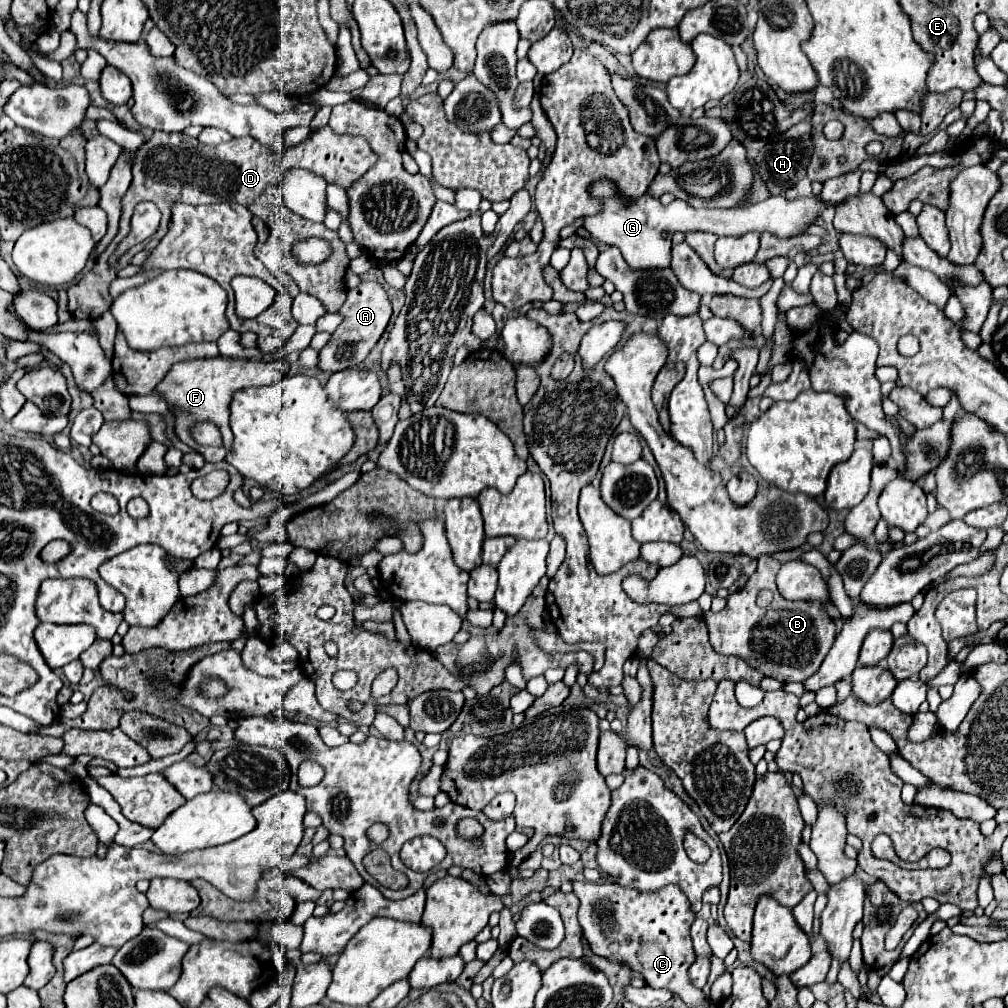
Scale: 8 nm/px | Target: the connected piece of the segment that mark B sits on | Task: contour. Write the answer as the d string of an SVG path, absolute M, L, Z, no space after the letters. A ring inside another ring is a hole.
M761 555L755 575L749 577L745 587L729 595L723 611L707 611L705 623L709 627L711 647L721 655L735 655L747 661L753 669L761 671L765 677L773 677L781 683L805 681L825 659L827 651L835 641L835 623L819 603L809 601L787 601L779 595L775 577L779 571L779 561L771 555ZM761 589L773 591L773 603L765 609L755 605L757 593Z

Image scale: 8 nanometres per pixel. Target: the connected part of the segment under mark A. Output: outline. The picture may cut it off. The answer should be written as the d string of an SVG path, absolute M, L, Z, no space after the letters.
M367 281L355 289L347 291L347 301L341 305L339 315L343 315L343 323L331 335L331 341L319 353L319 369L321 371L343 371L357 367L377 345L381 339L389 319L391 319L391 301L385 289L379 283Z

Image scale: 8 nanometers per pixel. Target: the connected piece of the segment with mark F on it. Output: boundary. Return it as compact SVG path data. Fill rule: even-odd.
M213 357L213 359L193 359L193 361L183 361L175 363L171 371L165 375L165 379L155 387L155 393L165 397L167 405L173 407L175 411L175 435L179 441L189 445L191 449L199 451L205 461L223 461L227 453L233 447L233 431L229 425L229 403L233 397L233 391L243 389L243 387L259 387L259 385L271 385L279 383L289 371L289 363L285 359L279 361L263 361L263 363L235 363L235 359L223 359L223 357ZM211 419L221 427L223 433L223 445L217 447L201 447L197 445L189 429L199 423Z

